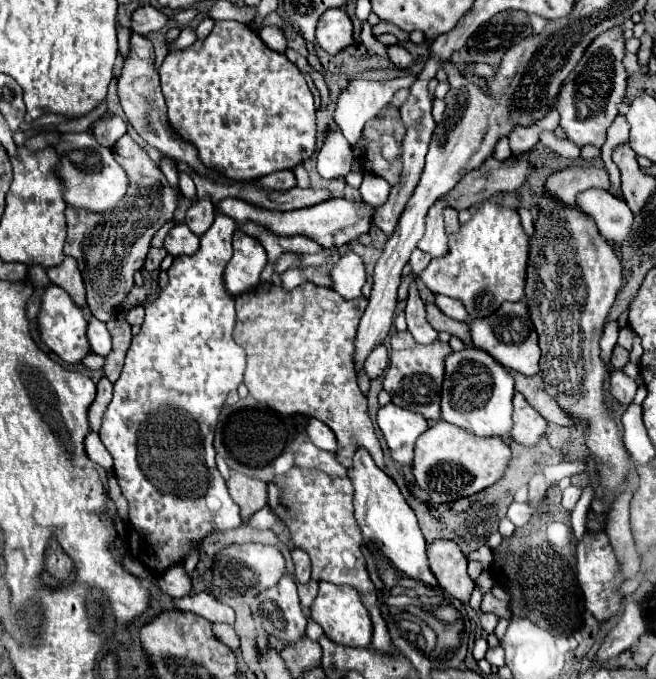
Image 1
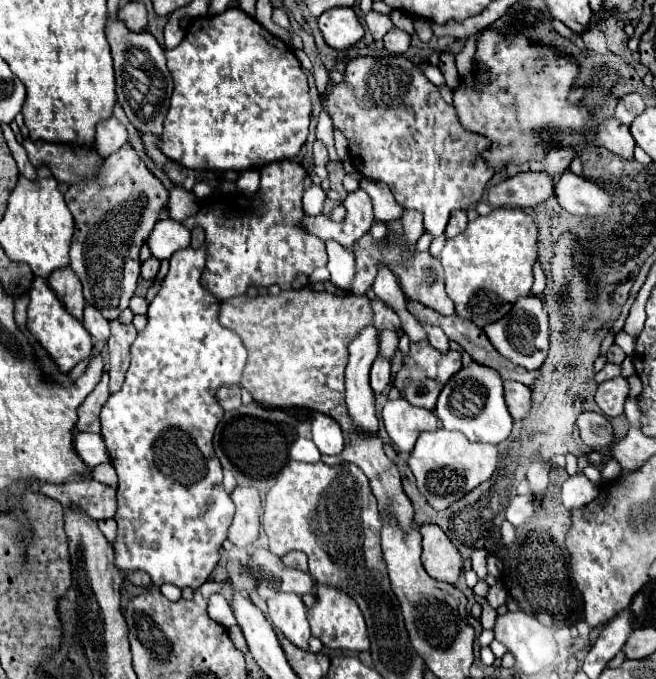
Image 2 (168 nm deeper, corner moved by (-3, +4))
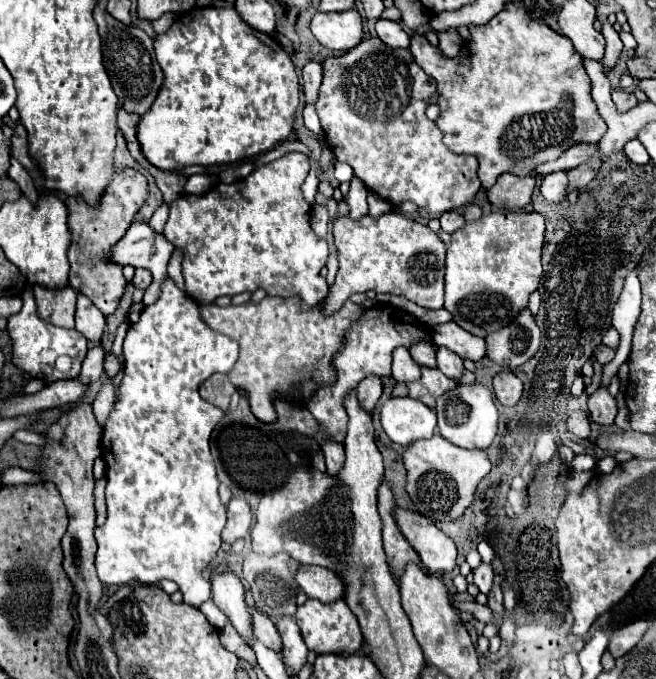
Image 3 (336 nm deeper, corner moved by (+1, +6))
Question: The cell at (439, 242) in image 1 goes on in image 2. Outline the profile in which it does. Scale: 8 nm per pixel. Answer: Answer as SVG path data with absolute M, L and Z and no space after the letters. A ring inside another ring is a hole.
M396 54L354 58L346 64L344 82L334 84L332 90L320 94L320 98L334 128L338 128L348 140L348 154L354 168L368 180L384 182L400 206L418 210L424 216L426 230L434 238L444 234L450 212L466 210L480 202L488 180L494 176L494 170L490 170L480 156L488 148L488 138L462 128L454 106L442 100L440 90L412 60Z

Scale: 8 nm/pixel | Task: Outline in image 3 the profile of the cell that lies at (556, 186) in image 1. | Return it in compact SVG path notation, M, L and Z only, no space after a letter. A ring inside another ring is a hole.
M504 174L496 184L490 188L490 204L502 210L522 210L530 204L532 192L536 188L534 176L516 176L516 174Z

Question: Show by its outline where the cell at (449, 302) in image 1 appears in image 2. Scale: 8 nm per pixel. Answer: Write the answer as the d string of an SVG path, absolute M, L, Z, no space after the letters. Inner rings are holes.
M388 230L384 240L380 240L380 242L374 242L372 234L368 232L352 246L354 260L356 260L356 276L350 286L350 292L364 296L372 288L372 282L378 274L378 268L386 266L396 276L398 286L404 290L404 294L410 300L416 300L416 302L420 302L420 304L424 304L444 316L454 314L454 302L448 298L448 294L444 290L444 270L440 266L440 260L432 258L430 252L410 252L406 246L400 246L400 244L392 246L392 240L394 240L394 230Z

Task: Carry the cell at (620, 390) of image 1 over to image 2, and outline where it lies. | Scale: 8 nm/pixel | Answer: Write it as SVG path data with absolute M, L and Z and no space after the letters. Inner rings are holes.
M616 376L616 378L612 378L608 382L602 382L598 386L596 404L610 418L622 416L624 414L626 396L628 396L628 382L622 376Z

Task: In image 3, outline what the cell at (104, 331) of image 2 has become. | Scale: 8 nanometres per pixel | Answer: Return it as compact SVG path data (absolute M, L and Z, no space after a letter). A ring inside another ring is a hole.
M78 296L76 330L88 340L100 340L104 332L104 314L86 296Z

